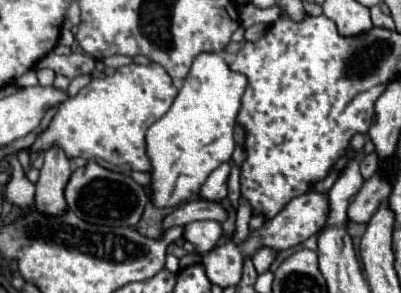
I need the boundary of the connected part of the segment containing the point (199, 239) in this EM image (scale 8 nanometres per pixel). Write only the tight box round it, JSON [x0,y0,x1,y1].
[183,220,221,256]

